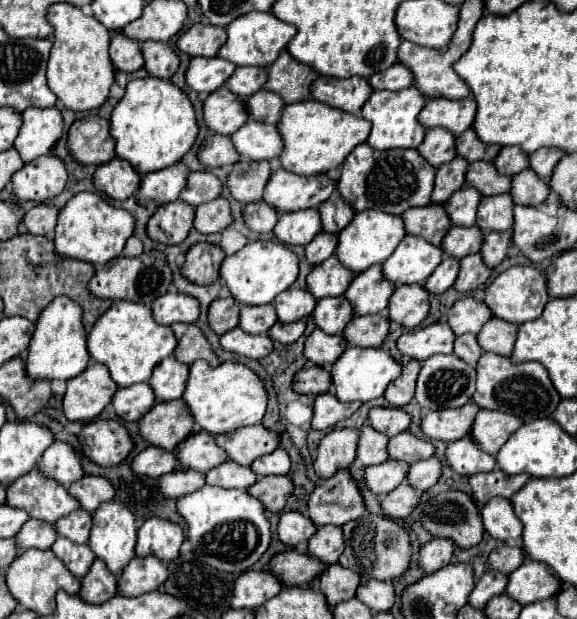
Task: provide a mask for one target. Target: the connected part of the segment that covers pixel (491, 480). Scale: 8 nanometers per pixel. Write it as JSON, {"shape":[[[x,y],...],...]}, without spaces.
{"shape":[[[494,468],[492,472],[470,476],[468,482],[470,482],[470,488],[472,488],[472,498],[476,500],[478,506],[482,506],[494,496],[510,498],[512,494],[516,494],[528,482],[528,478],[530,476],[526,476],[526,474],[506,476],[506,474],[502,474],[502,470]]]}

